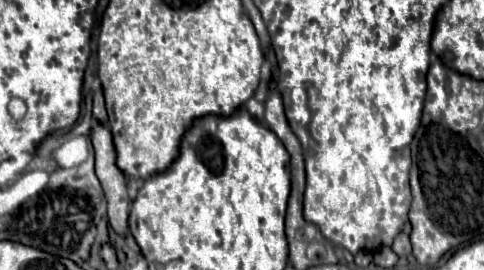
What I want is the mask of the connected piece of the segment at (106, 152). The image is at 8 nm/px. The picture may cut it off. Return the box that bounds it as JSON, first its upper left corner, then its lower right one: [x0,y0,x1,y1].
[90,124,130,236]

